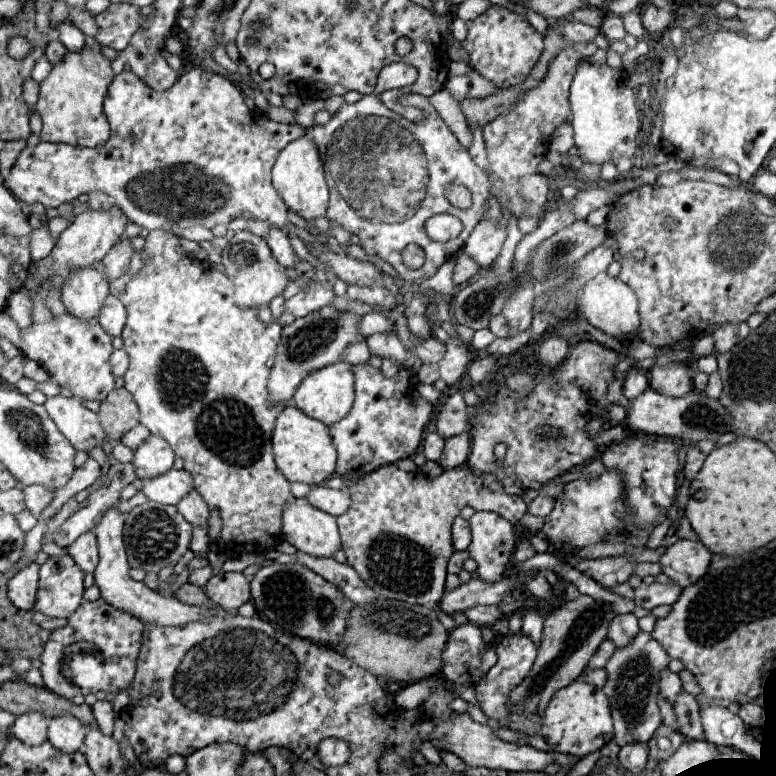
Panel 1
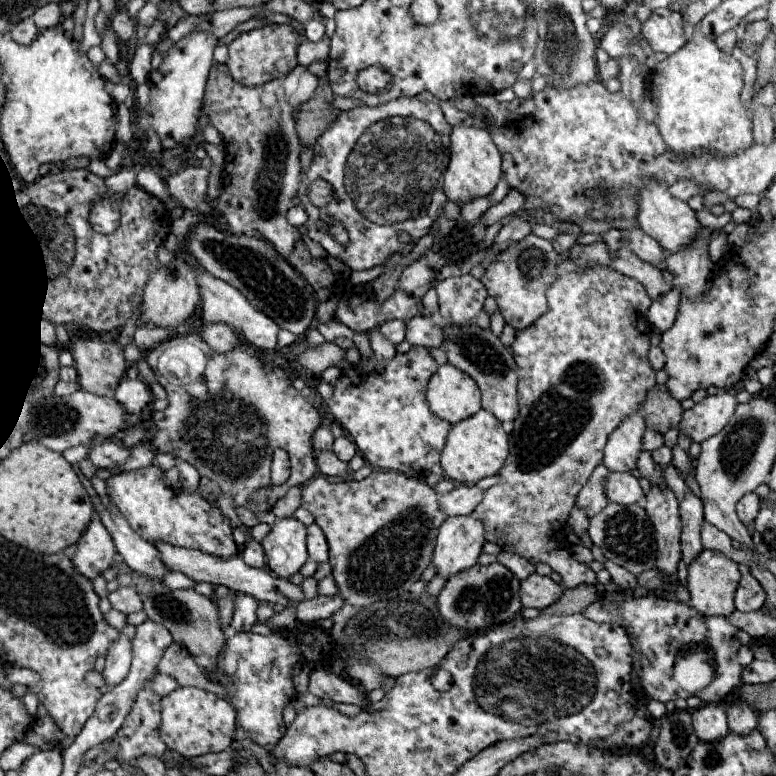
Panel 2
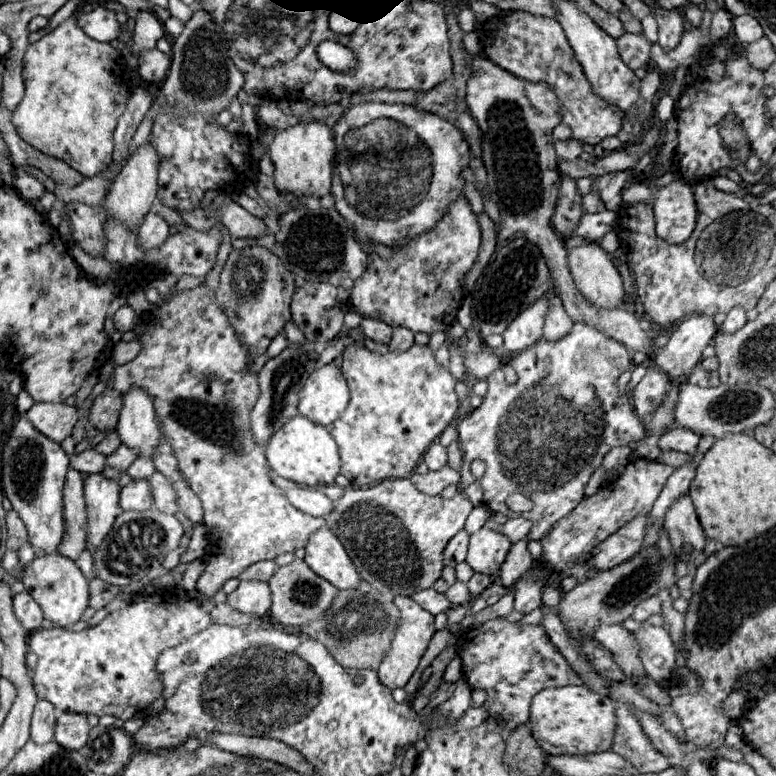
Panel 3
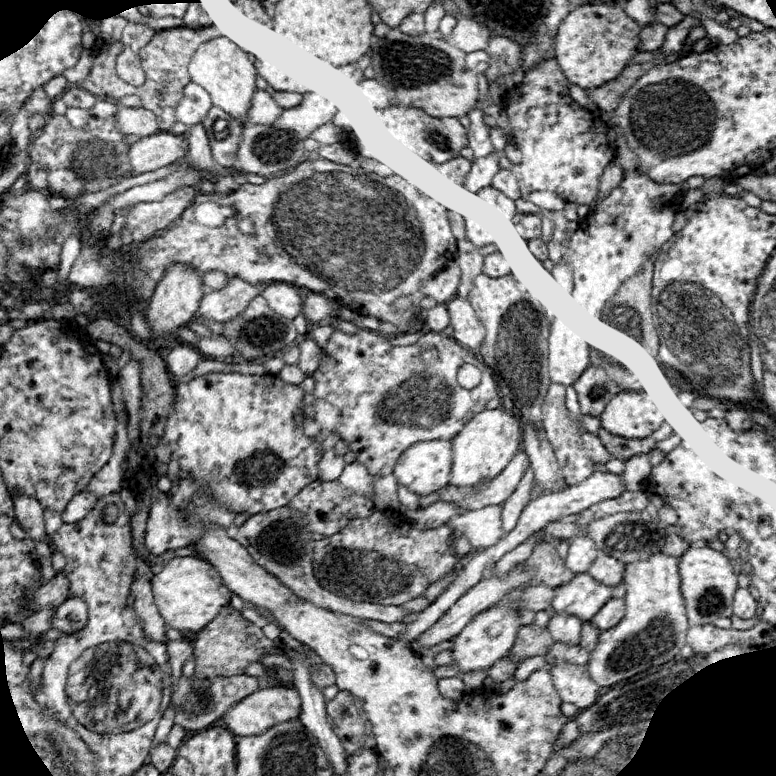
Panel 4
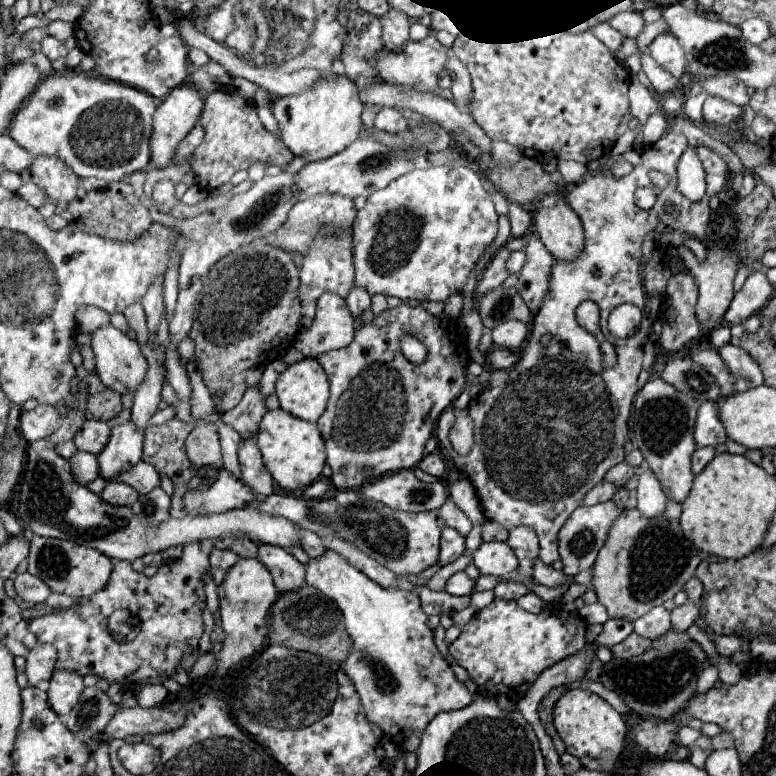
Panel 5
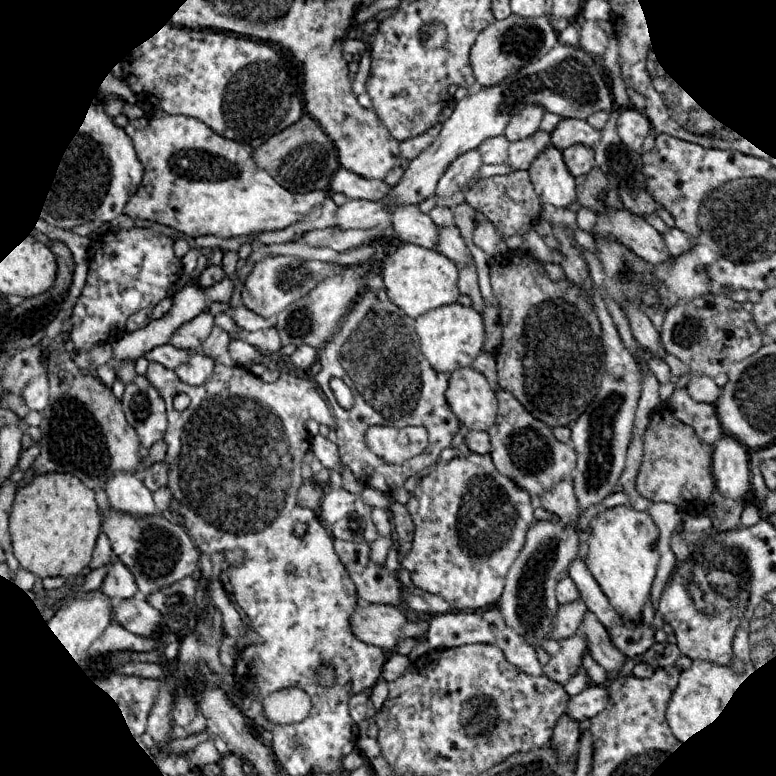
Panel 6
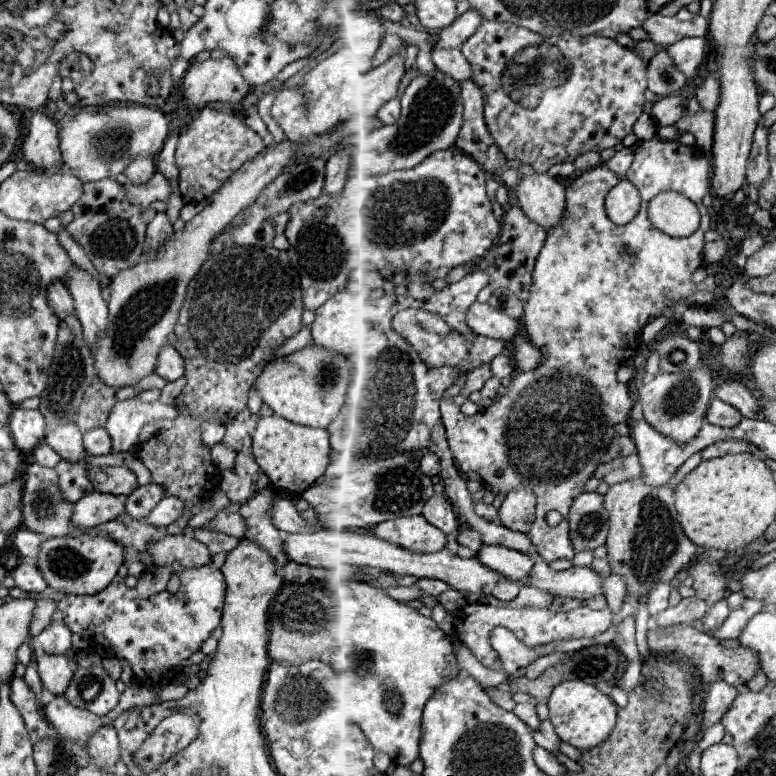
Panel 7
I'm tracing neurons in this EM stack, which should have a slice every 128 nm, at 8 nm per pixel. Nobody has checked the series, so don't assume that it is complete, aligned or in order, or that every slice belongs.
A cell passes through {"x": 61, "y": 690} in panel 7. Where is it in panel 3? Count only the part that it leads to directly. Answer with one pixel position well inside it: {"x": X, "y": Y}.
{"x": 73, "y": 732}

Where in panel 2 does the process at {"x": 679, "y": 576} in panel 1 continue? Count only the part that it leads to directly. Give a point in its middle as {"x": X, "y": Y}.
{"x": 94, "y": 553}

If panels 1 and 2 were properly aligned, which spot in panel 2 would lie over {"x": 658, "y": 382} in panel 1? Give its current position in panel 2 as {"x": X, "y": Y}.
{"x": 117, "y": 382}

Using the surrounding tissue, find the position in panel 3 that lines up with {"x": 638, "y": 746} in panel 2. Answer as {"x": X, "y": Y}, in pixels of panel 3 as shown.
{"x": 146, "y": 760}

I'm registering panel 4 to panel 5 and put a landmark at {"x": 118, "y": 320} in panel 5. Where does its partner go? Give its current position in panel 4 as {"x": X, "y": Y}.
{"x": 441, "y": 673}

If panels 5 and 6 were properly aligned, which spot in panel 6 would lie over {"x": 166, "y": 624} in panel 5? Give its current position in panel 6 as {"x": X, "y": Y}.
{"x": 400, "y": 64}

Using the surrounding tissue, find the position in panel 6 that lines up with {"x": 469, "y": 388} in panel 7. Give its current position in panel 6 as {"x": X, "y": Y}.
{"x": 324, "y": 438}

